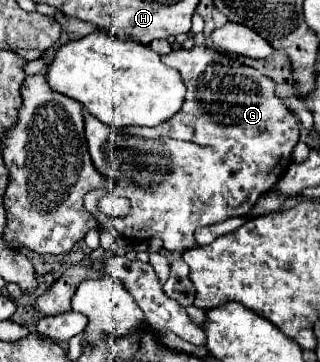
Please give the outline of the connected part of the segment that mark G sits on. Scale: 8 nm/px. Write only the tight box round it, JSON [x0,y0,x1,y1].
[85,46,299,252]

